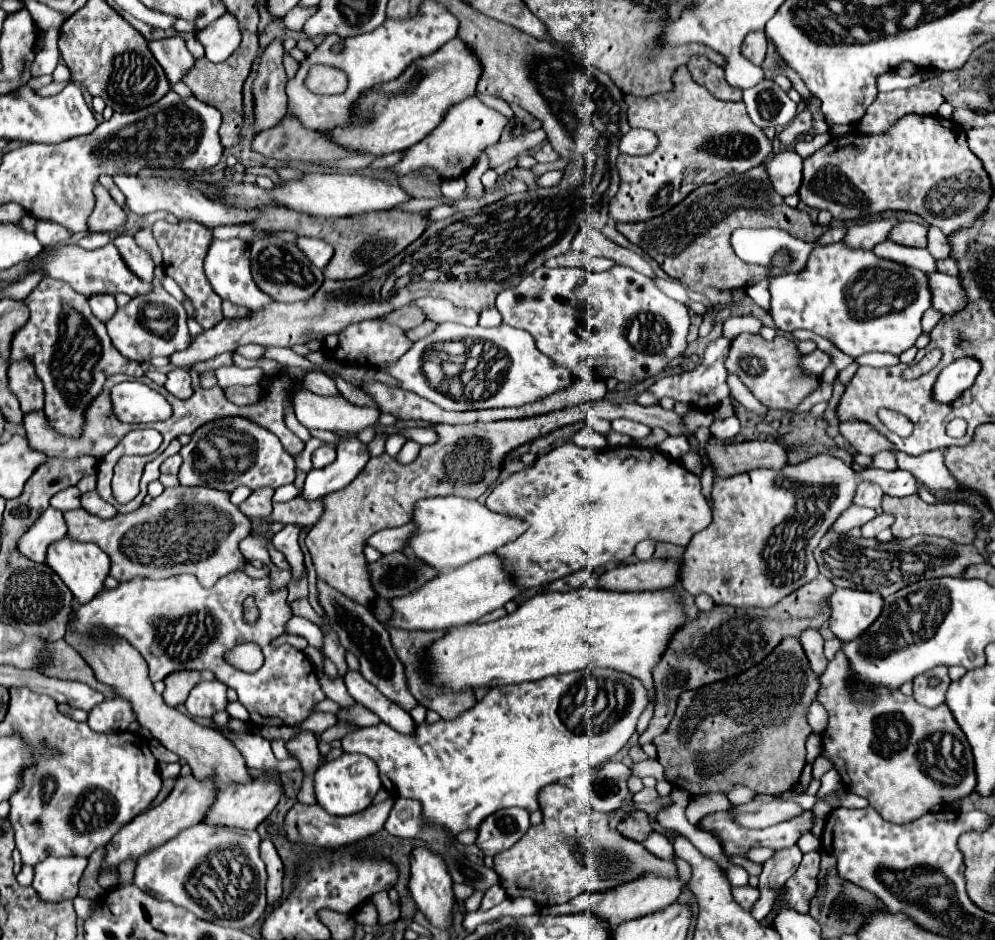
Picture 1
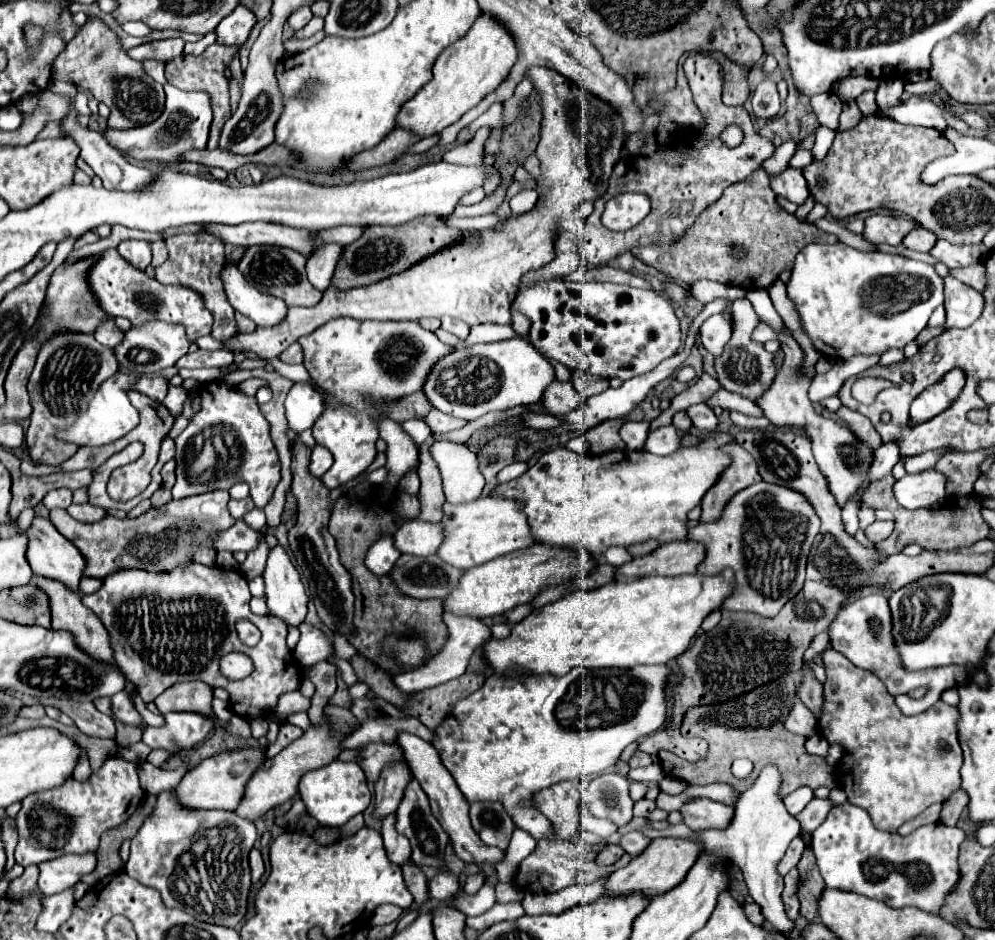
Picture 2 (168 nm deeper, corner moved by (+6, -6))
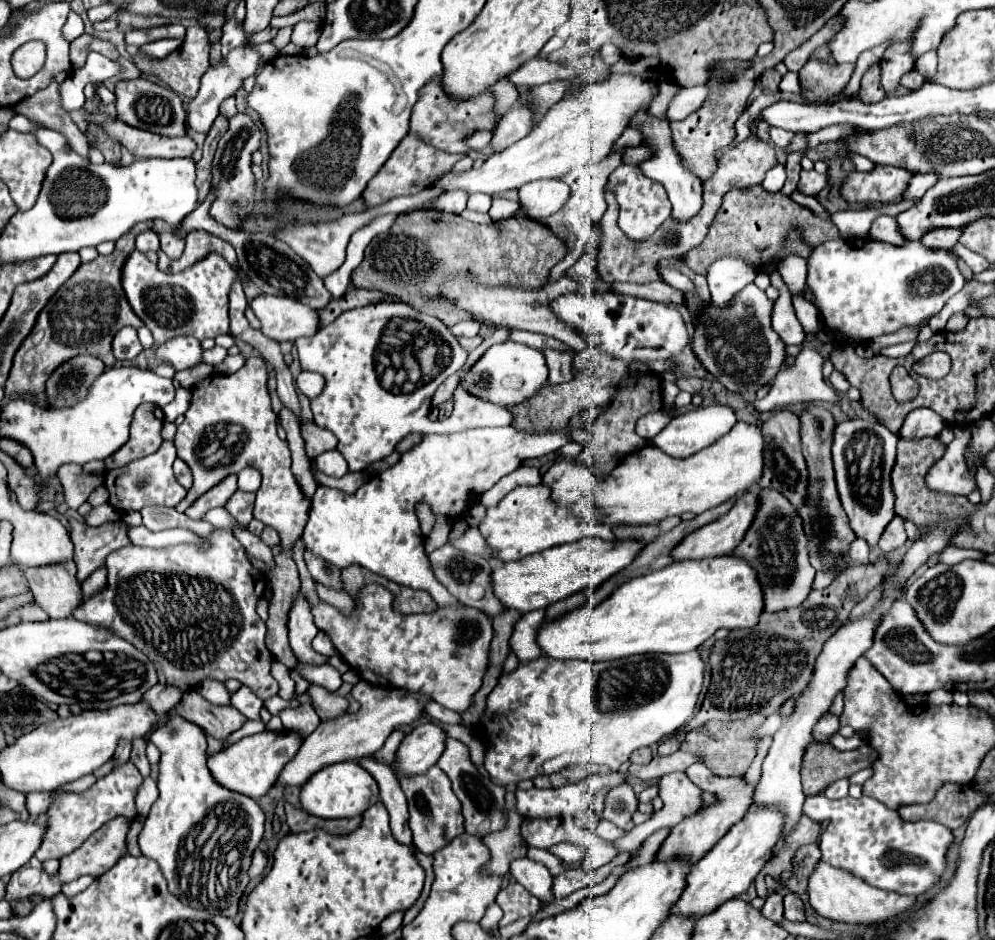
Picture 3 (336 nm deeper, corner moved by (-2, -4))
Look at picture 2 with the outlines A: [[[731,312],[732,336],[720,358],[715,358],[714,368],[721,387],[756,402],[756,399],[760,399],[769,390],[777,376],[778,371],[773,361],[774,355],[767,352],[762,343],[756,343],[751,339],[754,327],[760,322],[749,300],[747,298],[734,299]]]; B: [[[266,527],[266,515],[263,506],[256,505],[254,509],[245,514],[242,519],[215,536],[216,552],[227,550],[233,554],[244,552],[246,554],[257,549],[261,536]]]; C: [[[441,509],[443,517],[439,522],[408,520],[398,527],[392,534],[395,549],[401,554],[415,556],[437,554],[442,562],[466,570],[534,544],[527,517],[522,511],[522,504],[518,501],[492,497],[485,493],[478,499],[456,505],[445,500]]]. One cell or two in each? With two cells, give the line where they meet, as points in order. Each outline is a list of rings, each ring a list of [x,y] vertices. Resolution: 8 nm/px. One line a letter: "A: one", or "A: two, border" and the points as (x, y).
A: one
B: two, border (241, 520), (252, 526), (263, 531)
C: two, border (438, 522), (443, 538), (435, 551), (436, 553)

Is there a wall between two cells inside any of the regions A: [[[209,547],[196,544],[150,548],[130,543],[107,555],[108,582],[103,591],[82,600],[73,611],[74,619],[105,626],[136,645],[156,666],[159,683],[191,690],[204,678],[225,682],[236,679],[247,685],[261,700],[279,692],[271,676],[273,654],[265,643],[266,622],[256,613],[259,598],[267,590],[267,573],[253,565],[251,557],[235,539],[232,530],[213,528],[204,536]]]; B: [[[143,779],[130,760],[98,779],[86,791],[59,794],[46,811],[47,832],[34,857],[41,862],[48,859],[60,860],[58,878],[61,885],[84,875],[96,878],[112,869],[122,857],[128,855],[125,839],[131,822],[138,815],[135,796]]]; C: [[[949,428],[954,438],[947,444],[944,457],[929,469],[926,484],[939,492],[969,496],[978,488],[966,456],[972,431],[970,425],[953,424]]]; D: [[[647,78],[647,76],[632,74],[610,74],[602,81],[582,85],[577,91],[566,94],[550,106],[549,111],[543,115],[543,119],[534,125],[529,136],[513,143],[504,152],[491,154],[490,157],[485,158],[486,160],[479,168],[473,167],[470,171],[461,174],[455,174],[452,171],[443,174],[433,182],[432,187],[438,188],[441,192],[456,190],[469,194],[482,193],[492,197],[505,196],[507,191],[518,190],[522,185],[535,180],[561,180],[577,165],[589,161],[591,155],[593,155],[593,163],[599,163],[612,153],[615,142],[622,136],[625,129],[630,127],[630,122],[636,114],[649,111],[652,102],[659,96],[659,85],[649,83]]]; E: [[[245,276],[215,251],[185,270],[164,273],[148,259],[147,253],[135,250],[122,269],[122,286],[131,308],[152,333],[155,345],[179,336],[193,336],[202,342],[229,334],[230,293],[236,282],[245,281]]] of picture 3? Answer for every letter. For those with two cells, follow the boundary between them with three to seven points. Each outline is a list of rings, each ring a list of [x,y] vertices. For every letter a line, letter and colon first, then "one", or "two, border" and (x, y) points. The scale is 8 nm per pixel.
A: one
B: two, border (133, 819), (120, 815), (107, 820), (78, 847), (59, 859)
C: one
D: one
E: one

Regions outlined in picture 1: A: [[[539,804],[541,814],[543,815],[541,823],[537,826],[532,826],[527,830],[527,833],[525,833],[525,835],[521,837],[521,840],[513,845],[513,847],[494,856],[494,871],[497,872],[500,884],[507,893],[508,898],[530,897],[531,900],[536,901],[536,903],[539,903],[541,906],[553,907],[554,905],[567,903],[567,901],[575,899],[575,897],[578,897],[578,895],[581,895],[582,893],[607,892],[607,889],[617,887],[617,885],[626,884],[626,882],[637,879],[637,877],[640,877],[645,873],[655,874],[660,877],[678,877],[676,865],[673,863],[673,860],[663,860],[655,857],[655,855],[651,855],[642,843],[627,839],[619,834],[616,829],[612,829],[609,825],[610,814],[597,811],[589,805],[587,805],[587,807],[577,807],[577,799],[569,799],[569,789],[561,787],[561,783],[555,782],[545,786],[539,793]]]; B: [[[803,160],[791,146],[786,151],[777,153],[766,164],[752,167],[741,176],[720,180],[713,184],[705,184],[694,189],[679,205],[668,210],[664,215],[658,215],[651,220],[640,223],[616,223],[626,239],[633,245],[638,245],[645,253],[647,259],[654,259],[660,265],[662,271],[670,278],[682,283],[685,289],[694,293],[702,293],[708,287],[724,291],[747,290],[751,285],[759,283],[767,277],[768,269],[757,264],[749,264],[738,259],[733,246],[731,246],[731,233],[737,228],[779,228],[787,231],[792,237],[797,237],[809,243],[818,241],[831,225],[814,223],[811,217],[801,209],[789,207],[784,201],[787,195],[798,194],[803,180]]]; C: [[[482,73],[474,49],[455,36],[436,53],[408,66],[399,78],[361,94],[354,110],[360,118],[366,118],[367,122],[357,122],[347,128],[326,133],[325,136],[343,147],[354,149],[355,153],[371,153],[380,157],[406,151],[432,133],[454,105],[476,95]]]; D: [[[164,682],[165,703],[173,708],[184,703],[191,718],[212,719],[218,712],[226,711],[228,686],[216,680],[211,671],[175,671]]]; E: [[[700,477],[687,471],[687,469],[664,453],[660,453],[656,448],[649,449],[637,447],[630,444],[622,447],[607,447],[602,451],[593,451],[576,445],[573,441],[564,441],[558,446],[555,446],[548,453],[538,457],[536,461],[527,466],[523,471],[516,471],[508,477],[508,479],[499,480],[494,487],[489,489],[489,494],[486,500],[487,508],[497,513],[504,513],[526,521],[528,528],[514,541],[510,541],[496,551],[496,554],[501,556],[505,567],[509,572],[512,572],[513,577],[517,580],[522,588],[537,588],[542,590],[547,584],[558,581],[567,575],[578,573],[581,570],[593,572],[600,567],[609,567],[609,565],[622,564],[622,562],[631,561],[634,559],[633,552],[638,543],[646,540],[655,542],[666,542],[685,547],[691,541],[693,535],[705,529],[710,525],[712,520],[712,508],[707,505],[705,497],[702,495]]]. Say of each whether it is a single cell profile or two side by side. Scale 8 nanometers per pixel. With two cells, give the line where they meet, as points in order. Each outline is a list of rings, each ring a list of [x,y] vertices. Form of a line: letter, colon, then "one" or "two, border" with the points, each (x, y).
A: one
B: two, border (766, 164), (765, 170), (770, 183), (783, 197)
C: one
D: two, border (215, 680), (200, 681), (190, 691), (184, 703)
E: one

